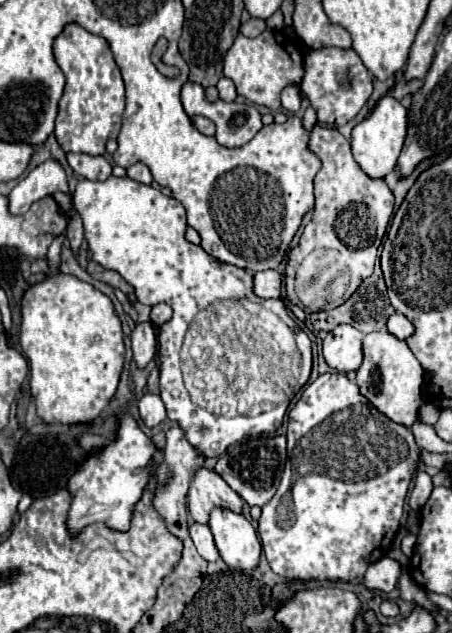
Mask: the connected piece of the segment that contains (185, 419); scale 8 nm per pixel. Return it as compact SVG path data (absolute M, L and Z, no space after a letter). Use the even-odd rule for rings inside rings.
M111 175L107 181L81 179L73 193L73 203L79 217L83 219L85 239L89 243L89 251L93 253L93 261L103 265L105 269L117 271L129 285L133 285L139 303L151 307L157 303L167 303L173 309L171 321L167 321L157 329L159 361L161 361L159 389L161 399L167 407L167 417L179 423L189 433L187 439L195 447L199 447L205 453L205 457L219 457L229 445L241 441L247 435L273 433L275 429L279 429L287 405L279 405L275 411L261 413L257 417L231 417L231 419L213 415L195 405L183 385L179 351L189 323L201 309L205 309L217 299L249 299L275 311L297 333L295 337L297 347L299 353L303 355L299 387L303 387L311 373L311 341L307 333L297 329L297 323L287 315L283 303L277 301L271 305L269 301L259 299L253 293L253 273L239 269L235 265L227 265L205 253L199 245L189 243L185 239L187 221L183 215L183 205L173 197L165 197L151 185L143 185L129 177L115 175ZM201 429L207 429L209 435L199 435Z

